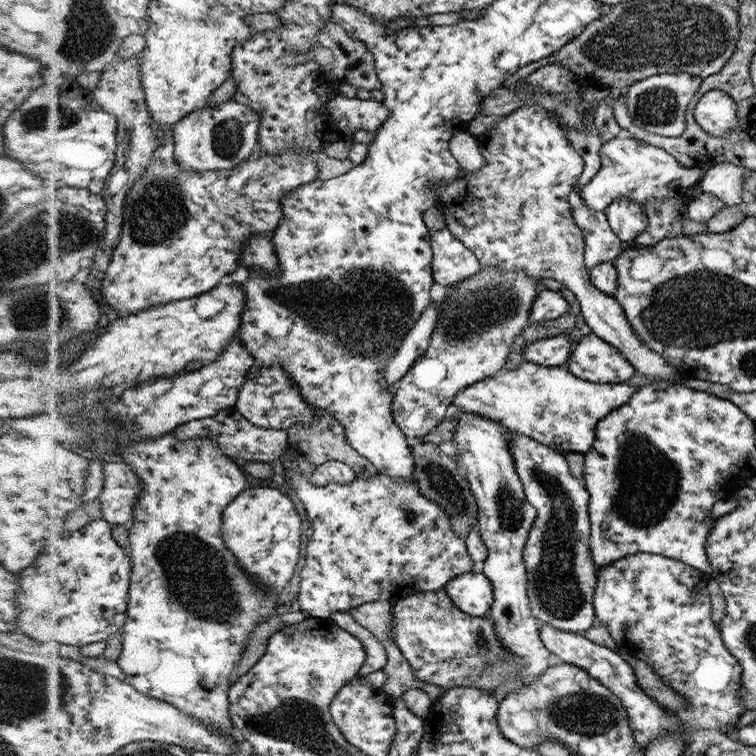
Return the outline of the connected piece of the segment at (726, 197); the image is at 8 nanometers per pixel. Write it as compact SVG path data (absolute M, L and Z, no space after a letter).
M720 163L706 171L699 186L703 193L718 197L726 207L732 208L744 202L746 171L736 163Z

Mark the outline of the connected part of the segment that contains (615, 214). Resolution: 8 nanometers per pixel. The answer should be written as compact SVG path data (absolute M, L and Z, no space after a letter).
M620 198L612 202L605 211L610 229L626 245L630 240L638 238L648 228L646 210L642 210L636 202Z

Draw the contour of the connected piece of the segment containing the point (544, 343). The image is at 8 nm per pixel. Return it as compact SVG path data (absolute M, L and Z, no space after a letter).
M568 334L522 344L522 354L526 362L550 367L566 366L573 350L574 343L568 338Z

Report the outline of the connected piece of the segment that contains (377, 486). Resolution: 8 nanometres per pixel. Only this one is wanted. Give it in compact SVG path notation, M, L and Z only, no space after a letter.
M300 469L284 472L294 484L312 524L298 592L298 604L310 617L324 619L332 613L347 611L365 602L384 599L395 603L414 594L440 590L454 578L478 568L467 550L465 539L460 538L452 528L447 511L424 496L415 480L377 473L348 484L314 486L302 477Z

